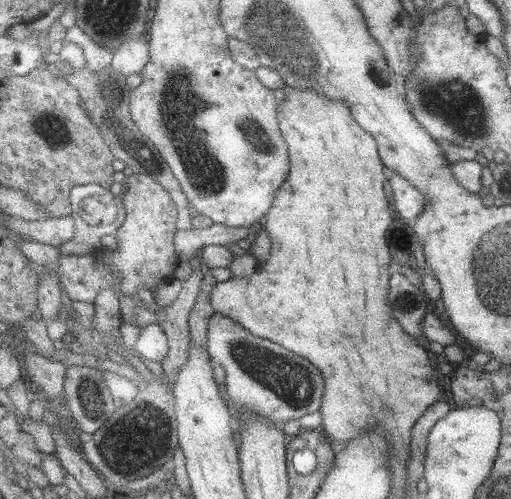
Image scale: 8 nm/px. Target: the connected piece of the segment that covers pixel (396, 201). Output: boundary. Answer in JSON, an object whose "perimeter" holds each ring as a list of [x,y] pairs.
{"perimeter":[[[388,170],[386,173],[390,188],[392,188],[391,208],[398,212],[398,217],[402,220],[412,222],[422,211],[424,198],[420,196],[418,190],[414,190],[412,185],[399,177],[397,173],[391,173]]]}

